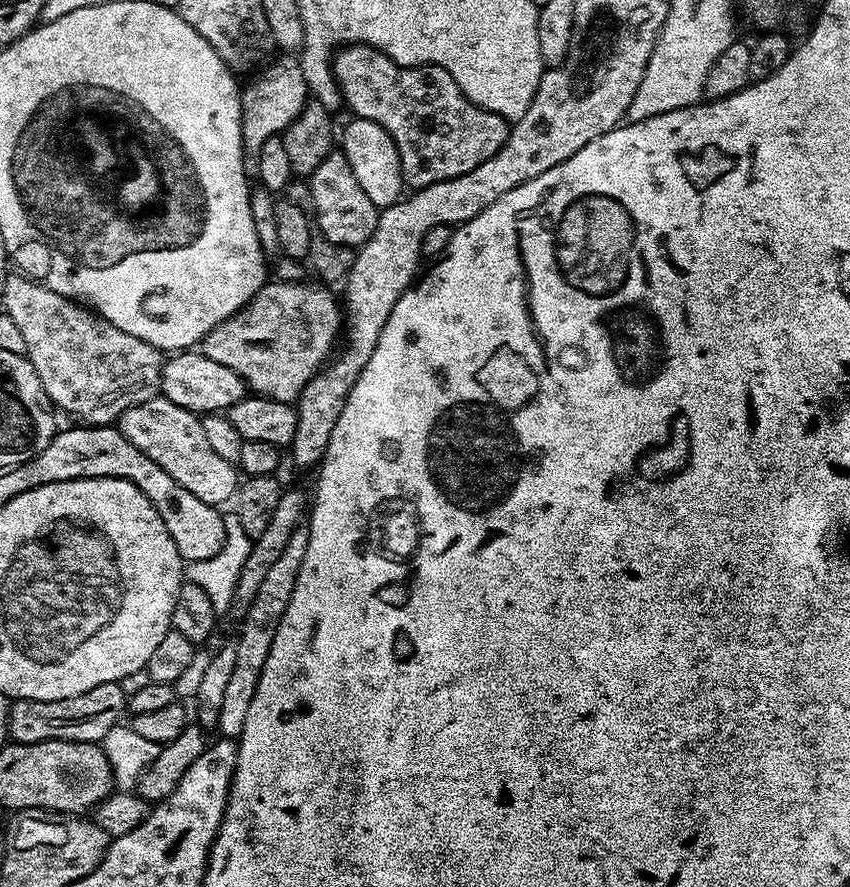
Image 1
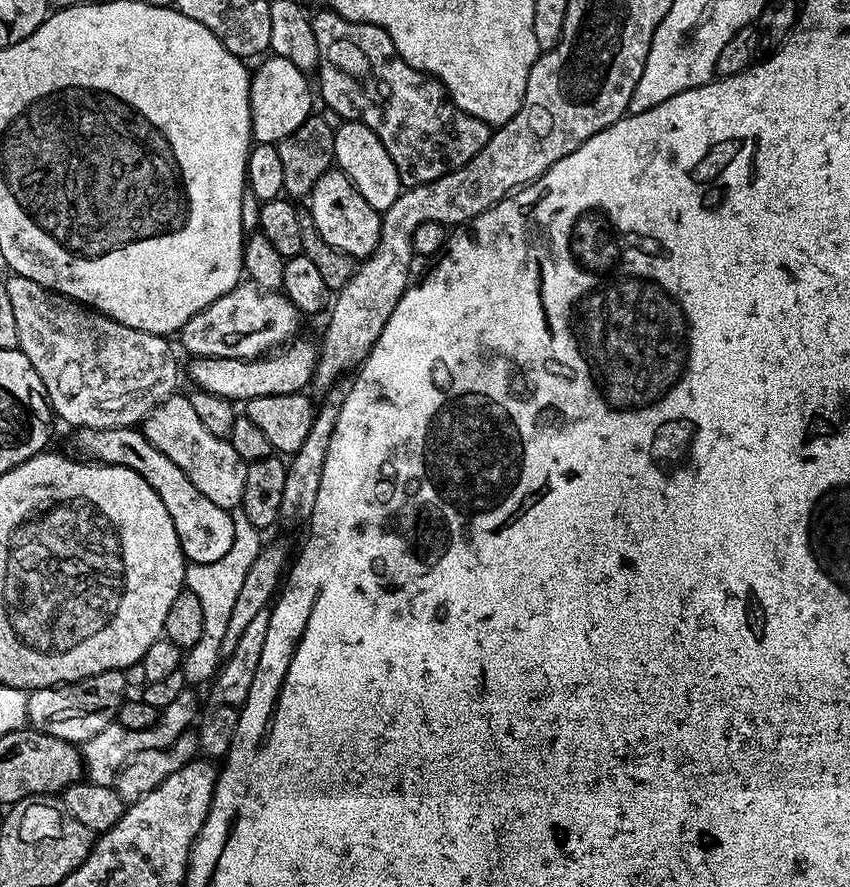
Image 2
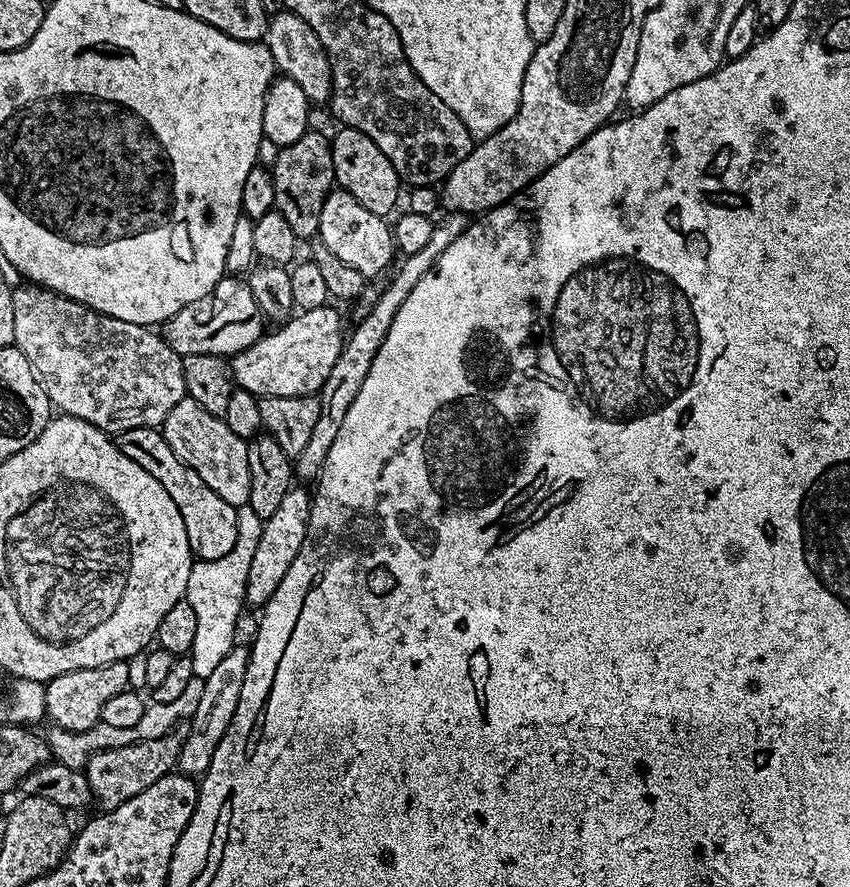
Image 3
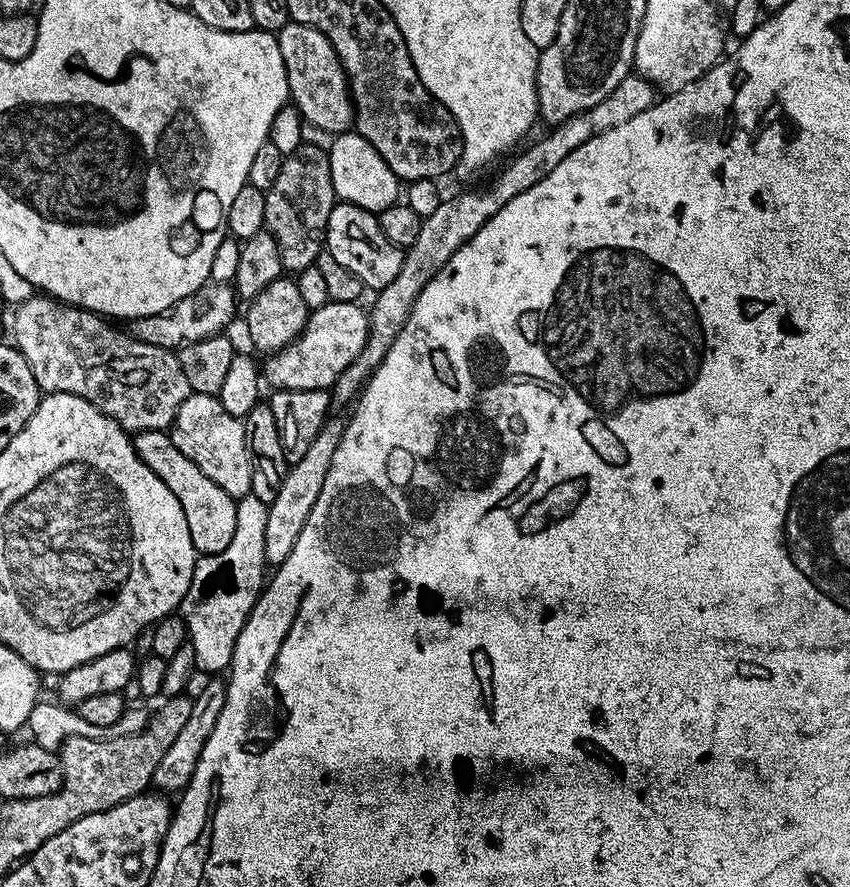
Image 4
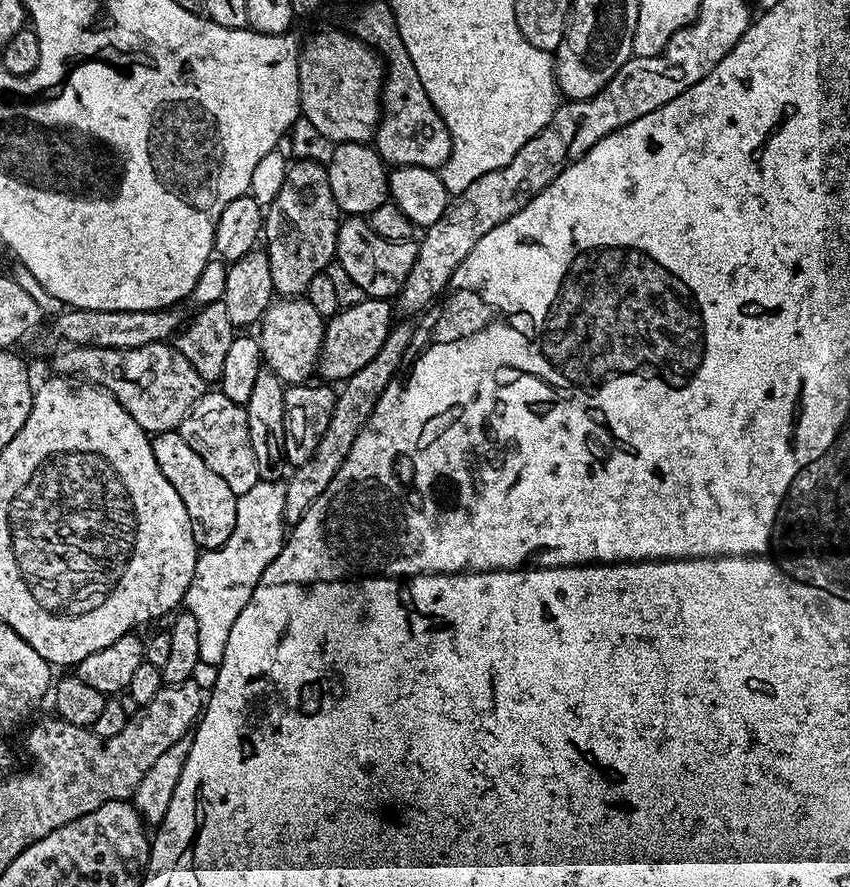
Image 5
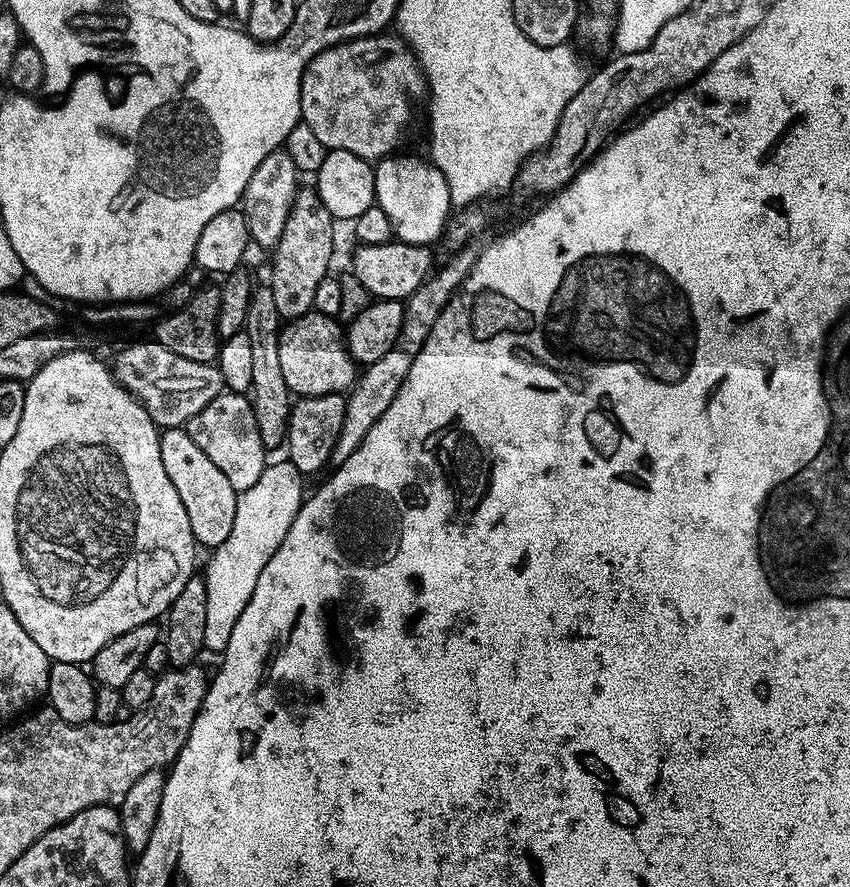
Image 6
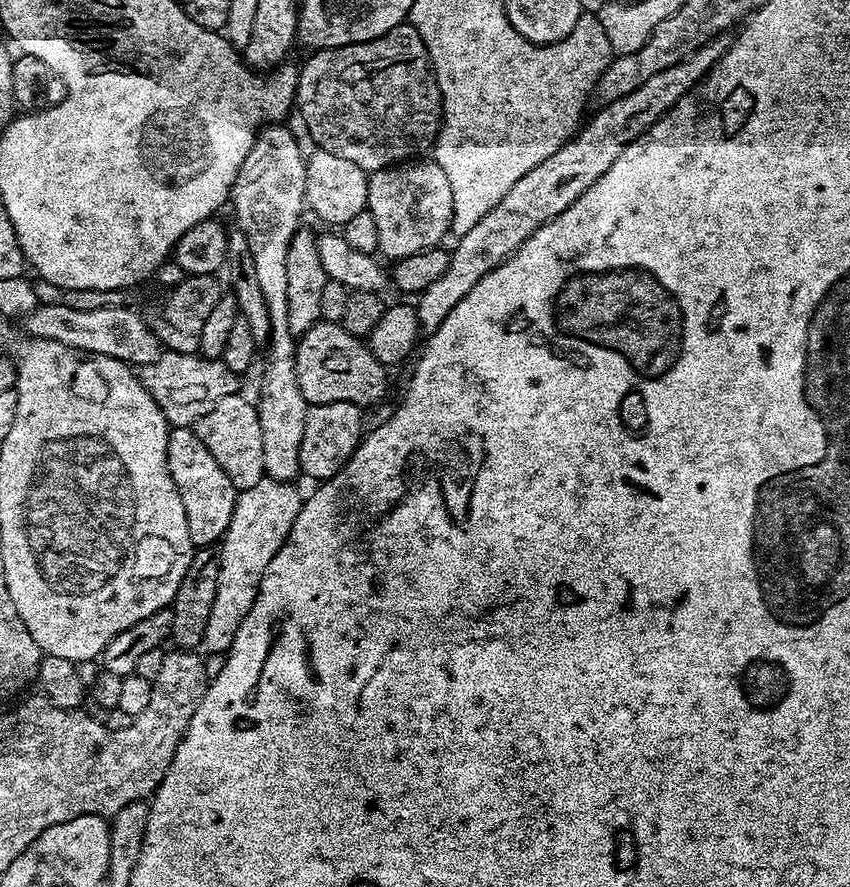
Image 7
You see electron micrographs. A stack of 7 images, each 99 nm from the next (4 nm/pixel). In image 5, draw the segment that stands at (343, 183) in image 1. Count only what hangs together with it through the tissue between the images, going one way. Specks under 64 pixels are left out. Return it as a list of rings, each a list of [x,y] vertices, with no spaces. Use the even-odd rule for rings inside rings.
[[[354,215],[341,219],[334,260],[342,266],[342,270],[346,270],[346,274],[350,274],[350,278],[354,278],[354,282],[358,282],[358,286],[362,286],[365,297],[395,297],[402,282],[406,282],[406,274],[410,274],[414,266],[414,258],[418,258],[418,243],[415,239],[390,242],[374,234],[367,219]]]

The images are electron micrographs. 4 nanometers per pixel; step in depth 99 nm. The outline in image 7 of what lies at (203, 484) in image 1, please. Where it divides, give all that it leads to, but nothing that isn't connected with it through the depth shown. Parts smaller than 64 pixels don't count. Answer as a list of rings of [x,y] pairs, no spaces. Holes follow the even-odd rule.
[[[244,394],[227,396],[210,410],[210,414],[202,414],[194,426],[198,438],[202,438],[202,446],[214,454],[214,462],[226,470],[226,478],[237,490],[254,486],[265,479],[264,455],[262,454],[262,426],[257,405],[252,404]]]

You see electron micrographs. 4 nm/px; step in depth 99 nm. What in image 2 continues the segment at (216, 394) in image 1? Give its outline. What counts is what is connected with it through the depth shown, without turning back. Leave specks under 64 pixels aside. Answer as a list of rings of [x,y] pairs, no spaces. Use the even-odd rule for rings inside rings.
[[[293,339],[283,350],[273,351],[254,360],[198,356],[191,361],[188,376],[196,383],[193,385],[199,391],[218,394],[218,398],[226,398],[233,402],[262,398],[262,394],[304,392],[313,383],[318,348],[315,343],[300,339]]]

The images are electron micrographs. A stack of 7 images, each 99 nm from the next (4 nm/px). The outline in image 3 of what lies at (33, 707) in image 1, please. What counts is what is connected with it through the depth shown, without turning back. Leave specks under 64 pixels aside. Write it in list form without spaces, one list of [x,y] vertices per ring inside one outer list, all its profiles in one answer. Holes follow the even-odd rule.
[[[119,660],[106,666],[98,666],[90,670],[74,670],[70,674],[58,674],[58,678],[44,684],[46,704],[44,711],[53,725],[65,728],[70,732],[90,730],[101,721],[102,708],[110,698],[128,690],[128,662]]]

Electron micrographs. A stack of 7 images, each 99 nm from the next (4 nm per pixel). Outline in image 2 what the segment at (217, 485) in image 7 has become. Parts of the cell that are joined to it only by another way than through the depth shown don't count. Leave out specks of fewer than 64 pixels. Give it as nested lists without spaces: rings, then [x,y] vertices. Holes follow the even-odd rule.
[[[139,427],[81,428],[75,435],[76,444],[85,452],[81,452],[85,457],[102,464],[126,466],[130,470],[142,474],[142,478],[146,478],[146,482],[150,482],[150,486],[162,498],[162,506],[166,506],[166,510],[170,510],[170,518],[174,518],[174,530],[178,530],[178,538],[184,551],[185,561],[193,564],[218,562],[218,558],[222,558],[222,554],[226,554],[226,550],[230,550],[230,546],[234,546],[234,522],[231,511],[222,506],[214,506],[214,502],[210,502],[210,498],[206,498],[206,494],[202,494],[202,490],[198,490],[198,486],[194,486],[194,482],[190,482],[190,478],[186,478],[186,474],[182,470],[178,470],[178,466],[174,466],[174,462],[170,462],[170,458],[166,458],[166,454],[162,454],[162,450],[158,450],[158,446],[154,446],[144,437],[144,433]]]

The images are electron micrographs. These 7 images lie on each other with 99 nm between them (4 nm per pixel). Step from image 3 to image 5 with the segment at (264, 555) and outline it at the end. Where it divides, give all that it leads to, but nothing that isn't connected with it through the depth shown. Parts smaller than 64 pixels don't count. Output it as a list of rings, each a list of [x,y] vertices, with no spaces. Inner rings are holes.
[[[395,323],[386,334],[386,342],[382,342],[378,354],[374,354],[374,358],[370,358],[370,362],[366,362],[366,366],[362,366],[358,374],[343,381],[342,387],[336,394],[334,414],[330,414],[330,426],[326,426],[326,434],[322,434],[322,442],[318,442],[318,450],[314,450],[314,454],[310,454],[306,462],[295,465],[291,469],[292,477],[287,477],[285,525],[297,524],[306,514],[306,510],[310,510],[318,494],[322,494],[322,490],[326,490],[326,486],[334,482],[334,474],[342,470],[342,462],[346,462],[346,454],[350,454],[350,446],[354,446],[354,438],[358,438],[360,431],[368,425],[374,406],[378,406],[378,398],[382,398],[382,390],[386,390],[386,386],[399,373],[400,366],[404,362],[414,331],[413,325],[408,324],[411,323]]]

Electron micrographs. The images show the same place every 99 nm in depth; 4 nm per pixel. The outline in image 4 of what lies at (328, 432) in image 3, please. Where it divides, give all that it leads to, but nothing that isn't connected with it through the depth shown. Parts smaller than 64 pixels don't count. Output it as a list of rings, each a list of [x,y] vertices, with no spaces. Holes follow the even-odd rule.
[[[630,74],[622,78],[622,82],[618,82],[618,86],[614,86],[612,93],[602,98],[598,106],[577,116],[571,116],[562,124],[555,125],[549,131],[552,132],[549,136],[534,141],[525,152],[517,151],[515,153],[517,156],[485,188],[480,188],[477,192],[460,192],[449,200],[441,199],[436,205],[434,214],[423,217],[422,230],[418,230],[418,238],[414,238],[414,242],[404,253],[402,270],[398,270],[390,286],[379,289],[373,295],[376,297],[372,300],[372,308],[367,309],[366,346],[362,346],[358,358],[354,358],[354,362],[350,362],[350,366],[346,366],[346,370],[342,370],[342,374],[338,374],[338,378],[332,383],[331,407],[344,408],[348,403],[349,407],[357,399],[369,376],[382,362],[382,358],[390,354],[390,346],[394,346],[394,338],[398,338],[402,326],[406,326],[406,318],[410,318],[410,310],[418,294],[422,294],[426,282],[430,282],[430,278],[434,278],[434,274],[438,274],[438,270],[442,270],[442,266],[450,262],[454,253],[470,238],[474,238],[474,234],[478,234],[478,230],[482,230],[482,226],[486,226],[486,222],[490,222],[490,218],[494,218],[494,214],[498,214],[498,210],[502,210],[506,202],[516,200],[518,194],[542,182],[542,178],[546,178],[546,174],[550,174],[550,170],[554,170],[554,166],[558,166],[558,162],[562,162],[566,154],[578,150],[582,142],[606,130],[614,130],[614,126],[622,126],[622,122],[634,118],[634,114],[642,114],[642,110],[656,103],[657,99],[658,92],[653,84],[639,74]]]

